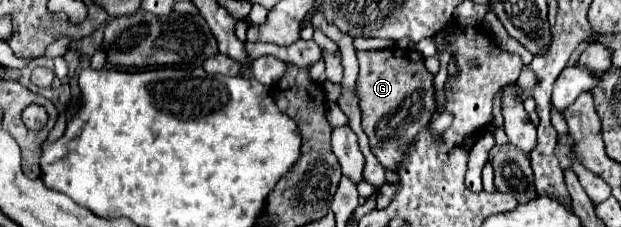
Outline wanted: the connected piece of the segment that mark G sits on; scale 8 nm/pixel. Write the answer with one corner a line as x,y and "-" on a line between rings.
391,47
383,51
357,51
357,59
359,59
359,77
355,91
359,97
363,131
369,137
373,155
387,171
393,171
399,167
401,155
407,151
409,143
433,117
433,77
423,67
423,57
415,49

